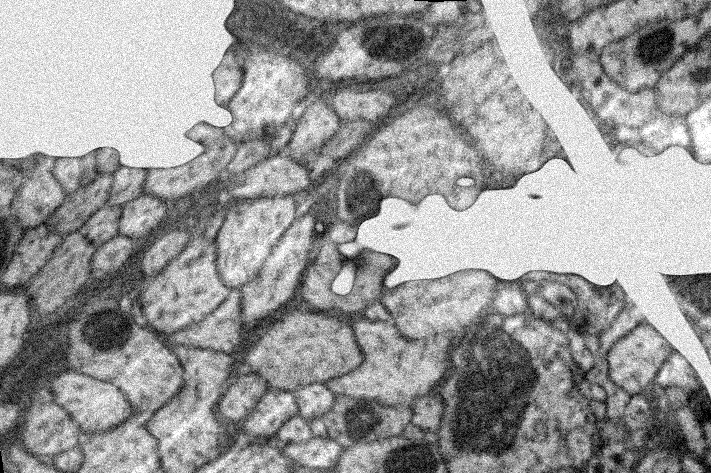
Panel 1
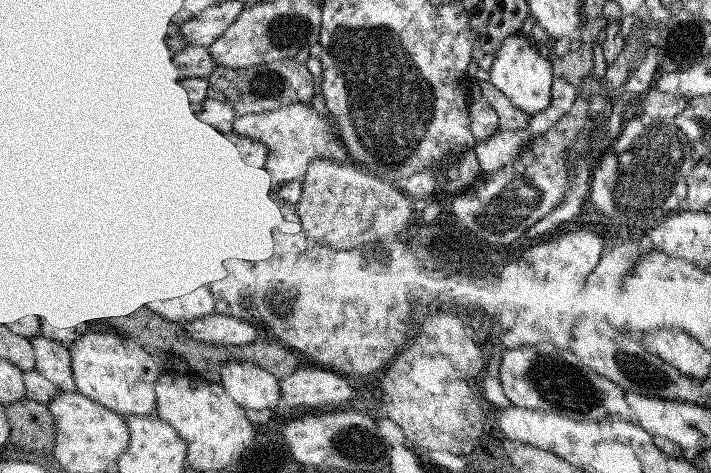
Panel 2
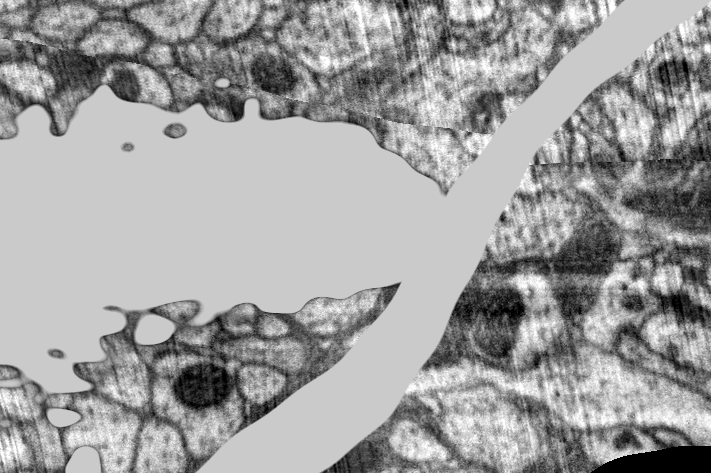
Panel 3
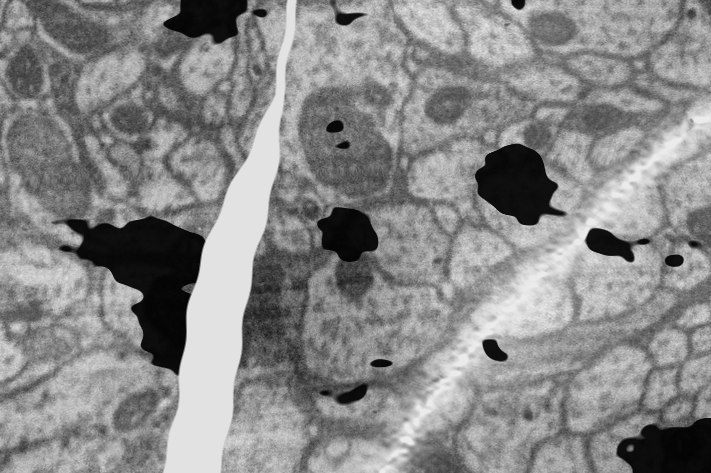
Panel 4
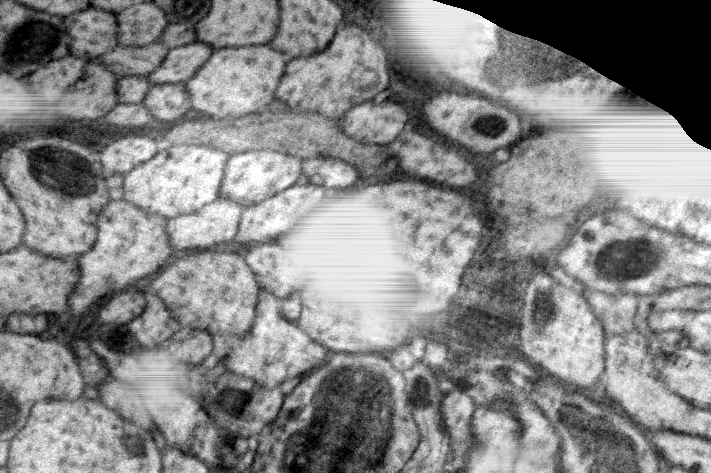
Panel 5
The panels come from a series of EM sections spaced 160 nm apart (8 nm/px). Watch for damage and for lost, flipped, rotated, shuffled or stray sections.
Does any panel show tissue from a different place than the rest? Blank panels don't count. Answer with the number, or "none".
none

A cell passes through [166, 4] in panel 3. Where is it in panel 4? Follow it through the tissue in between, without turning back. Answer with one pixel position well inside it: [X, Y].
[497, 42]

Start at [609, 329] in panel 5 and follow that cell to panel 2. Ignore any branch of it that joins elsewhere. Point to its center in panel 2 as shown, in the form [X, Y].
[541, 322]

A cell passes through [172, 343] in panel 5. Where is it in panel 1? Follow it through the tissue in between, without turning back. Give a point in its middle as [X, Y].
[312, 400]

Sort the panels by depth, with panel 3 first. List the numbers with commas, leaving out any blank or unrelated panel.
3, 4, 5, 2, 1

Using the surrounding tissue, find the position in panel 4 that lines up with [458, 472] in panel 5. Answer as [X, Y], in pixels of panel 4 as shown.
[195, 125]

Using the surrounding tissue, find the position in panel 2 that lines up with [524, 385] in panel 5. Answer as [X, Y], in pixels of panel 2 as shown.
[527, 222]

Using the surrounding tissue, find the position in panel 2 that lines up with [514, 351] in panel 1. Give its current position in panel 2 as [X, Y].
[423, 122]

